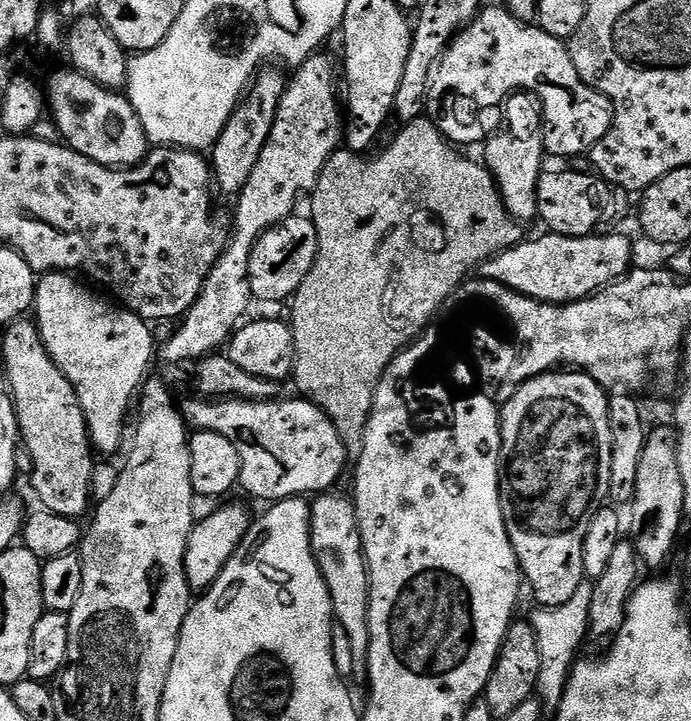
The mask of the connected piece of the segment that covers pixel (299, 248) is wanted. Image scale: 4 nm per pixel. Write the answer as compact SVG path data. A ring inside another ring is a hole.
M293 214L266 230L258 238L248 263L248 281L253 297L259 300L284 300L295 296L298 286L310 274L316 257L316 227L307 215Z

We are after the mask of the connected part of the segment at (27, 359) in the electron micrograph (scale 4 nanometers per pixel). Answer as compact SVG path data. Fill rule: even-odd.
M31 319L14 320L3 330L2 371L8 375L8 389L16 407L22 448L33 460L30 483L40 499L39 507L46 512L80 518L90 508L94 450L89 443L75 390L48 356L37 326Z

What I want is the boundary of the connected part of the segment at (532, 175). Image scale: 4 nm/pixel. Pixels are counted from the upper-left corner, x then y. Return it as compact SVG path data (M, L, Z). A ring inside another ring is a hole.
M513 92L502 105L504 111L504 125L489 138L484 144L484 157L482 163L488 169L488 173L496 179L496 189L500 191L500 197L504 208L514 219L521 222L536 220L538 216L538 182L540 174L545 167L544 156L544 113L540 101L531 92Z

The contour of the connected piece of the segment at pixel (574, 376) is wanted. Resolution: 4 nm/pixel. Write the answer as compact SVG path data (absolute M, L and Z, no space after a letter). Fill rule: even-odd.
M553 370L543 372L532 380L527 380L520 388L512 393L509 400L502 406L500 413L500 462L502 471L500 474L500 505L506 522L506 530L510 542L514 546L516 560L520 563L523 579L532 587L532 596L537 605L553 608L562 606L562 602L573 596L574 590L585 583L584 575L584 543L586 542L586 530L590 526L592 516L599 512L605 503L610 486L610 450L612 439L610 438L610 422L608 421L608 397L609 393L601 388L600 383L590 378L588 373L579 370Z

